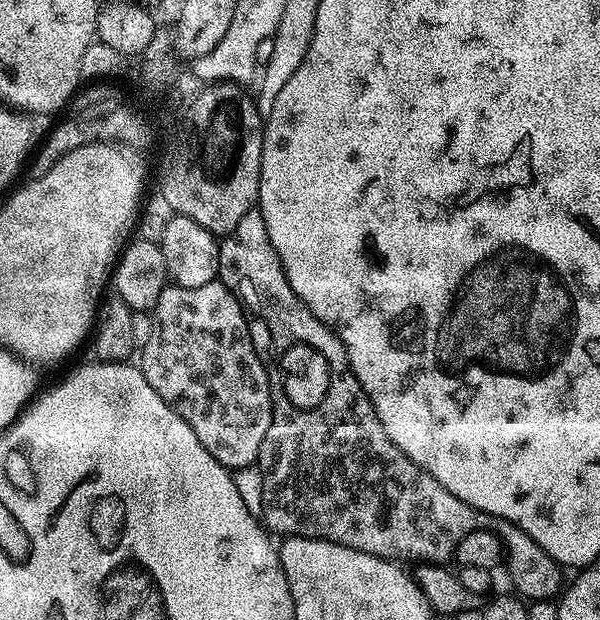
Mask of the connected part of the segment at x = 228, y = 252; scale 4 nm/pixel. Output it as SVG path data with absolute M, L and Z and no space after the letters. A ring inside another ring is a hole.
M254 209L243 213L239 225L235 225L233 232L220 240L217 249L217 279L224 287L231 289L237 294L238 299L241 300L241 306L245 308L245 314L249 316L249 332L251 333L253 348L262 363L264 363L266 373L269 374L269 392L273 398L273 420L271 421L271 429L267 429L267 437L263 437L263 445L259 449L259 457L257 458L256 465L262 471L263 475L263 501L260 518L263 520L264 526L274 536L322 539L323 541L331 541L335 545L343 545L347 549L359 549L359 553L371 553L380 559L391 559L394 561L410 559L413 565L424 565L427 563L441 565L446 562L444 559L452 560L456 556L459 541L463 541L463 537L467 537L467 533L471 533L472 531L494 531L497 538L503 544L503 555L507 560L507 567L509 563L509 579L513 582L514 587L512 587L512 590L522 600L552 600L562 590L562 568L531 536L523 533L523 529L519 529L514 523L507 522L503 517L495 517L494 515L477 511L471 505L467 505L467 501L459 501L459 497L455 497L455 493L447 493L447 489L443 489L443 485L439 485L439 481L435 481L435 477L431 477L431 473L427 473L419 465L415 465L415 461L411 461L405 456L403 449L399 449L399 445L395 445L395 441L391 441L391 437L387 437L387 429L383 429L383 421L379 421L379 413L375 413L375 409L371 405L371 401L367 397L363 385L359 385L355 373L349 368L349 358L345 352L345 346L341 343L341 338L327 324L319 321L319 317L315 317L315 313L311 313L311 309L307 309L307 305L298 297L295 289L291 289L291 285L287 281L287 273L279 261L279 253L275 253L275 249L271 245L271 237L267 233L267 221L263 221L260 210ZM303 343L315 343L317 349L319 349L319 353L323 353L327 361L329 381L327 381L327 389L323 391L321 399L291 399L289 393L287 393L287 383L285 383L285 371L287 371L285 369L285 361L287 359L285 359L285 351L293 351L293 349L301 347Z

